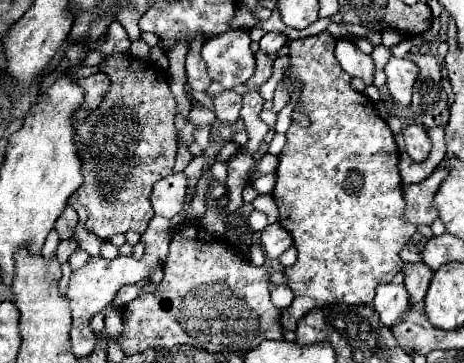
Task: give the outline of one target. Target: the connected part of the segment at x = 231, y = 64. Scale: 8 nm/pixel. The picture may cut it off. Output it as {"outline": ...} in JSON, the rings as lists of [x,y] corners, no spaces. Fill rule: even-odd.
{"outline":[[[230,29],[206,39],[202,45],[202,61],[210,79],[218,81],[224,89],[246,83],[256,71],[256,57],[250,43],[248,29]]]}

